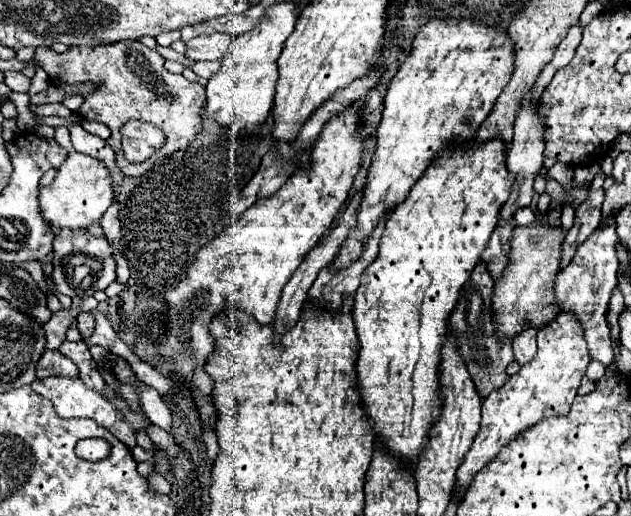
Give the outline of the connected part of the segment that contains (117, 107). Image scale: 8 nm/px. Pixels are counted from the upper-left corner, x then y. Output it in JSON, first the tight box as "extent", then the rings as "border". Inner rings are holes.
{"extent":[32,41,206,177],"border":[[[118,41],[98,47],[72,47],[66,53],[54,53],[50,47],[38,47],[32,59],[46,71],[50,81],[56,85],[66,85],[66,83],[74,85],[84,81],[100,83],[98,91],[84,99],[84,105],[80,107],[78,113],[88,121],[100,121],[110,127],[112,135],[108,139],[108,145],[116,153],[116,165],[128,177],[140,177],[158,159],[176,153],[180,149],[186,149],[194,141],[194,137],[202,131],[200,109],[206,101],[204,87],[184,79],[182,75],[172,75],[170,71],[166,71],[164,57],[160,57],[154,49],[148,49],[140,41],[130,41],[130,43]],[[130,119],[154,123],[166,135],[166,143],[162,145],[162,149],[156,151],[144,163],[128,163],[124,159],[120,133],[122,125]]]}

